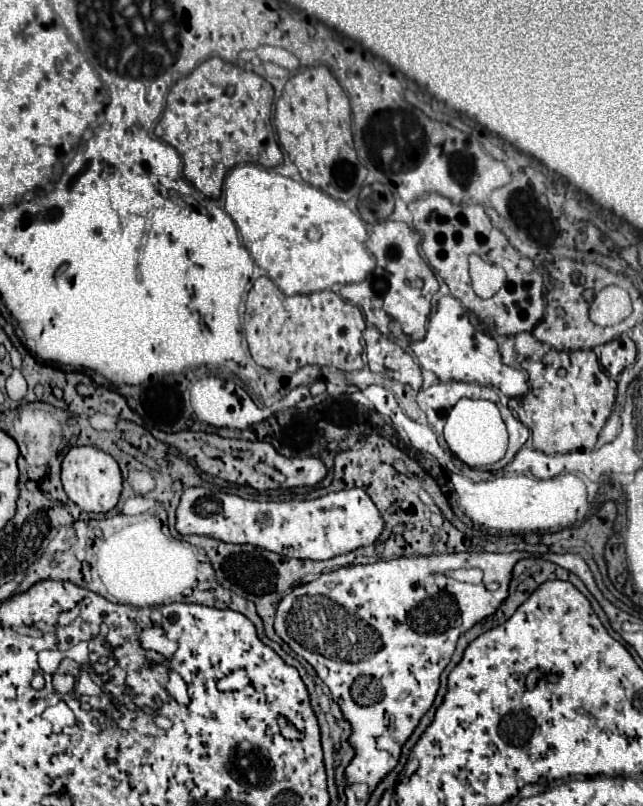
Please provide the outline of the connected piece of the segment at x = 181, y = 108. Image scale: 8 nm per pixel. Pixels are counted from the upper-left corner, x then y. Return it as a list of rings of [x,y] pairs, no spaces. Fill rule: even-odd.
[[[212,57],[206,59],[202,65],[198,65],[190,75],[174,83],[174,87],[168,93],[168,105],[154,133],[158,139],[172,145],[182,155],[186,179],[206,197],[218,199],[222,193],[224,177],[234,165],[260,163],[264,167],[276,167],[282,163],[282,151],[274,139],[274,129],[270,121],[272,101],[274,101],[274,89],[264,77],[256,75],[254,71],[244,71],[218,57]]]

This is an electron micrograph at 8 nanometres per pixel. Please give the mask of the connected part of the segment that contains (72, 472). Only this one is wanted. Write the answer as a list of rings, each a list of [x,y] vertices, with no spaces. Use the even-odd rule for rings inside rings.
[[[72,447],[62,461],[62,485],[66,495],[88,513],[106,513],[116,507],[122,493],[120,467],[112,455],[98,447]]]

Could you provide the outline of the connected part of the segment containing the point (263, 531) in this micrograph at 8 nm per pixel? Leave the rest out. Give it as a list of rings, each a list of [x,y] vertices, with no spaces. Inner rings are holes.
[[[190,487],[182,493],[180,505],[176,509],[176,531],[180,535],[206,535],[218,541],[226,543],[250,543],[286,557],[294,559],[314,559],[324,561],[332,559],[336,555],[344,555],[348,551],[354,551],[364,545],[372,545],[384,529],[384,521],[380,517],[380,511],[368,497],[364,489],[344,489],[334,491],[324,497],[312,500],[290,501],[258,501],[254,499],[242,499],[238,495],[228,495],[220,491],[210,491],[206,487]]]

